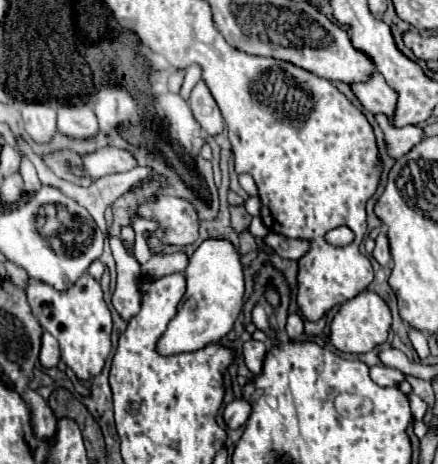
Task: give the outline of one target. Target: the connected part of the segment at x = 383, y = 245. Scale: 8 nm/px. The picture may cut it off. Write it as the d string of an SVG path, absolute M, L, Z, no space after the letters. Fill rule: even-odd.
M382 231L378 237L376 237L376 247L374 247L374 259L380 263L380 265L388 265L392 261L392 255L390 255L390 243L388 243L388 237L386 237L386 231Z

